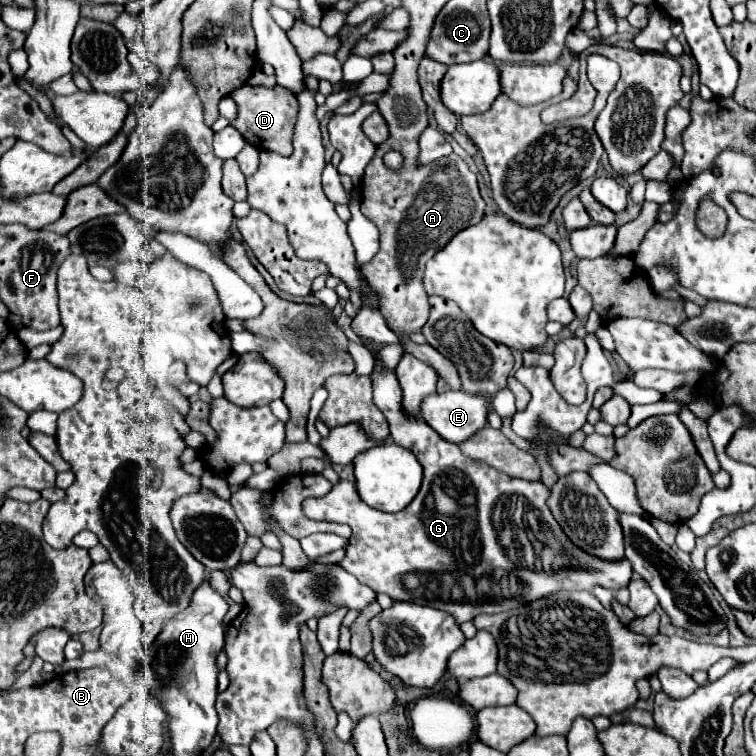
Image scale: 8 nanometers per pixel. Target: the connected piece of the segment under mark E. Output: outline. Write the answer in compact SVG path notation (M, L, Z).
M444 392L426 396L420 416L444 440L460 444L488 424L486 400L468 392Z

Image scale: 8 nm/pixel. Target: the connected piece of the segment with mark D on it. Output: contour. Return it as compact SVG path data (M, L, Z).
M244 84L236 88L230 96L238 104L238 118L234 120L234 128L246 138L248 144L256 146L258 150L272 150L282 156L292 154L292 134L294 134L294 124L296 124L296 114L298 114L298 100L284 90L282 86L274 88L262 88L262 86L250 86Z

